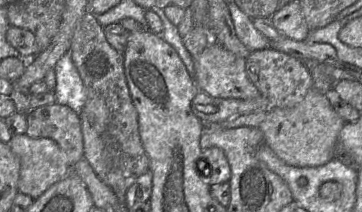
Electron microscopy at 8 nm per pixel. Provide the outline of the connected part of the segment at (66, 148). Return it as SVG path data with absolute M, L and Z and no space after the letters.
M49 104L30 110L26 114L27 134L32 138L54 140L72 167L83 158L83 136L80 116L70 107Z

